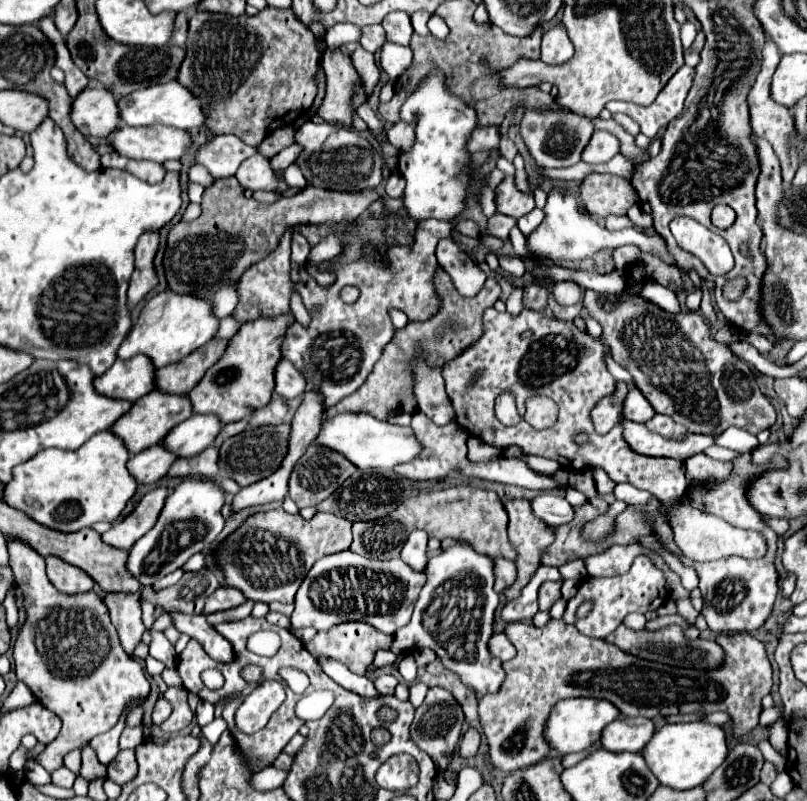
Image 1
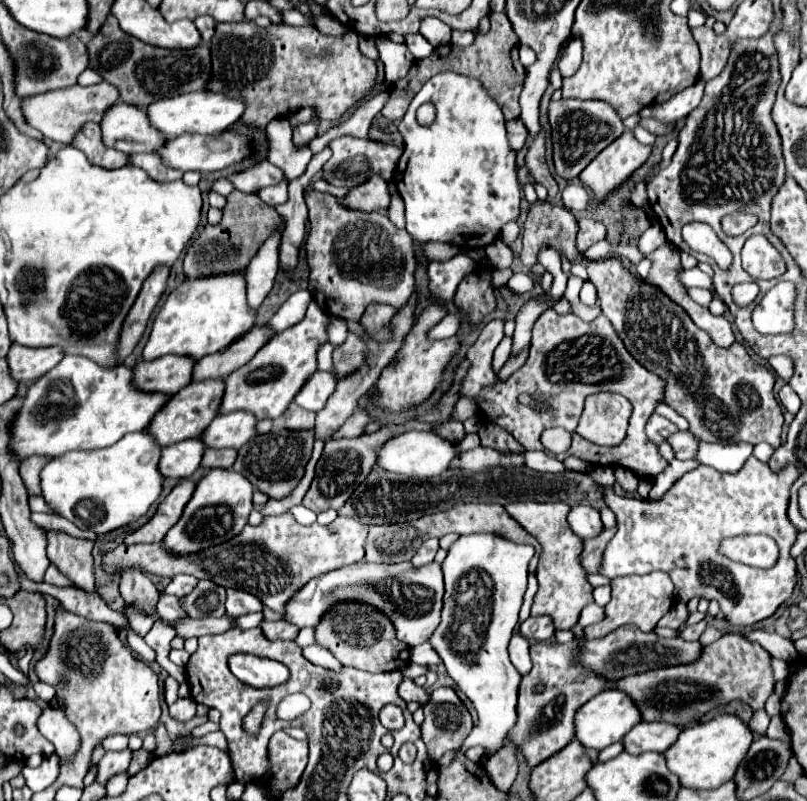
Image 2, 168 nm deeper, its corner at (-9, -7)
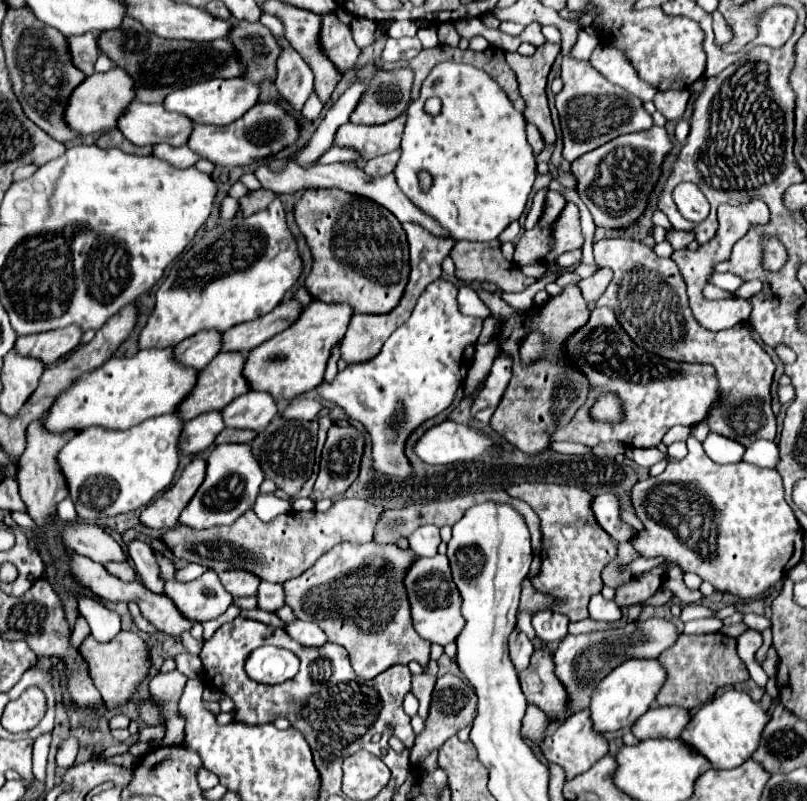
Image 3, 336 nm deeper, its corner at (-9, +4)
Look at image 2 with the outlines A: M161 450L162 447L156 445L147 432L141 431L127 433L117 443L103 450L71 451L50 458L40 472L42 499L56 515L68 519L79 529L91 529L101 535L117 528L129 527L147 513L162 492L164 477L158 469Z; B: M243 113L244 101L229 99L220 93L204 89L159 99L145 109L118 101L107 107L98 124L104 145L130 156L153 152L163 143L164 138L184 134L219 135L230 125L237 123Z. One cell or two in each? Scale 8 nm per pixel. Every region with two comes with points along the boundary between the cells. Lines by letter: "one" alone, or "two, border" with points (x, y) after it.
A: one
B: two, border (145, 109), (147, 121), (164, 137)

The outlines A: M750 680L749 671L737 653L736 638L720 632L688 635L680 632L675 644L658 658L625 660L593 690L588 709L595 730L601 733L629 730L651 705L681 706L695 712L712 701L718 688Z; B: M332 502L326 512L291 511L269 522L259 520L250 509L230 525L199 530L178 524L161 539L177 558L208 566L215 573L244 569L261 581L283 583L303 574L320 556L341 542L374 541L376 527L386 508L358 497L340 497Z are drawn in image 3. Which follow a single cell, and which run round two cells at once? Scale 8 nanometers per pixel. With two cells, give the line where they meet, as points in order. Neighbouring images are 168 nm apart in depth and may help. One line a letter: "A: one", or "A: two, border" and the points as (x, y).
A: two, border (658, 658), (666, 672), (666, 680), (658, 691), (655, 703)
B: one

